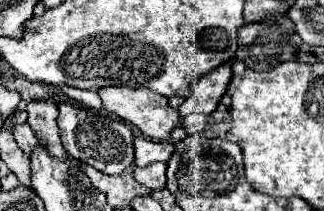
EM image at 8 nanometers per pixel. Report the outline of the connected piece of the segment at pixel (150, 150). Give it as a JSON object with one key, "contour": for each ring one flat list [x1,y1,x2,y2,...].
{"contour":[[135,138,133,146,135,146,135,164,141,168,159,160,167,162,175,150,171,140,157,142,157,140,147,140,147,138]]}

